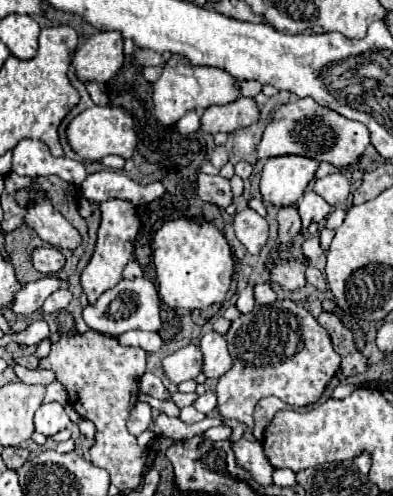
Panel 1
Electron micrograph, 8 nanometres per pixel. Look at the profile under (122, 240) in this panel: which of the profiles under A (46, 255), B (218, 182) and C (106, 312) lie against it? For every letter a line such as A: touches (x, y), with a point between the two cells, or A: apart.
A: apart
B: apart
C: touches (104, 291)

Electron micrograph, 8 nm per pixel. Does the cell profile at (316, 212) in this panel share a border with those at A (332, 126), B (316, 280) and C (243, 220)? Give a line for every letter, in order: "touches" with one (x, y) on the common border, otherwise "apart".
A: apart
B: apart
C: apart

